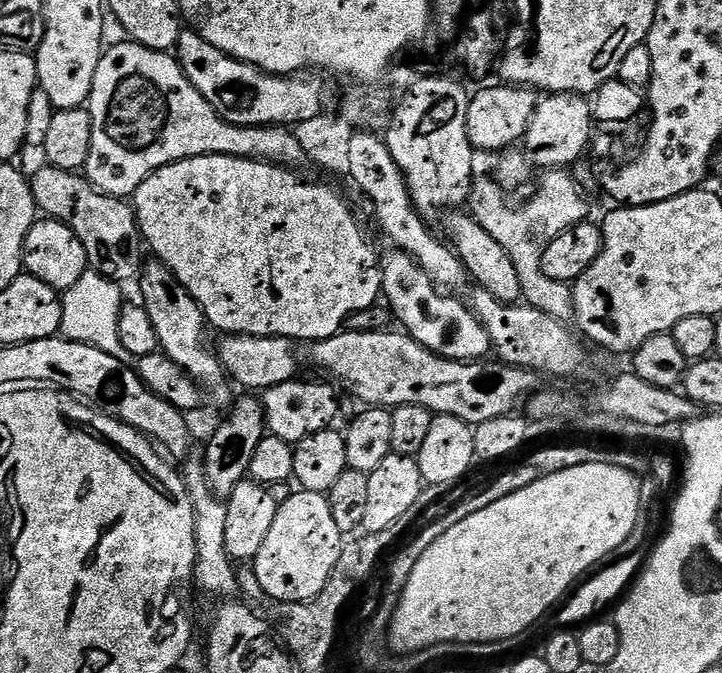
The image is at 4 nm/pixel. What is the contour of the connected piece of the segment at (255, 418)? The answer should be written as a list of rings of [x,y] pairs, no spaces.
[[[244,394],[227,409],[228,417],[216,428],[216,433],[208,440],[202,450],[205,466],[205,481],[220,500],[227,502],[230,494],[234,494],[234,486],[238,482],[249,479],[250,458],[254,458],[254,450],[258,450],[258,442],[266,435],[264,426],[264,405],[252,394]]]

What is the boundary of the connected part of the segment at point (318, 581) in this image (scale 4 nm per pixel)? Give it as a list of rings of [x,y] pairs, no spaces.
[[[293,491],[289,500],[277,507],[274,522],[266,533],[262,550],[258,550],[254,561],[258,581],[261,583],[265,597],[280,604],[297,604],[303,600],[312,600],[322,590],[322,586],[326,586],[334,570],[334,562],[338,562],[341,547],[342,533],[334,523],[334,514],[330,514],[327,495],[322,492]]]

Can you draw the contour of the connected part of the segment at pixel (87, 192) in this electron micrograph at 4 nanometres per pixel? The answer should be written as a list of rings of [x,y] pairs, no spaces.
[[[43,167],[30,180],[37,209],[45,217],[70,226],[70,230],[78,234],[78,242],[82,242],[86,250],[89,269],[117,282],[139,277],[140,269],[146,263],[146,245],[140,235],[135,207],[127,199],[98,191],[83,175]]]

